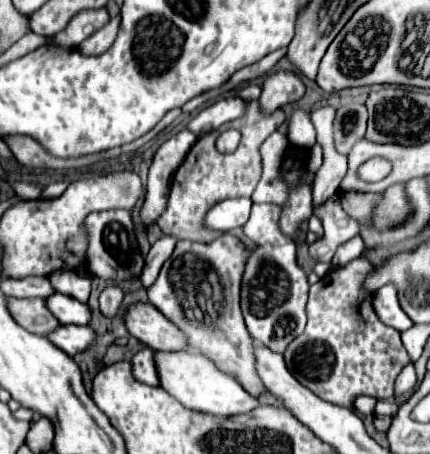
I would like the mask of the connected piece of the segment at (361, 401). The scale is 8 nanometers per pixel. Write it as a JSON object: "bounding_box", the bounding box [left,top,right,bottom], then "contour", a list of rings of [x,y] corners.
{"bounding_box":[355,395,377,415],"contour":[[[361,395],[361,397],[355,399],[355,409],[357,409],[361,415],[369,415],[369,413],[373,413],[375,403],[377,403],[377,401],[375,401],[373,397],[365,397],[365,395]]]}

